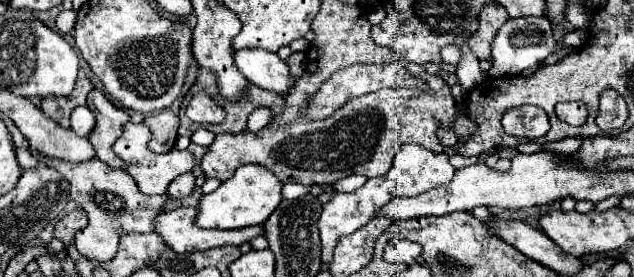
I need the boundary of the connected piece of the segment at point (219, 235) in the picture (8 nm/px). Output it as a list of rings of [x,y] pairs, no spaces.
[[[180,206],[168,212],[160,212],[154,218],[154,232],[172,252],[200,252],[224,244],[240,246],[262,234],[262,226],[250,226],[248,230],[204,230],[194,226],[196,210],[192,206]]]

